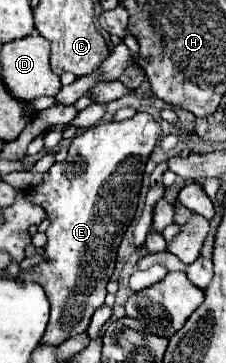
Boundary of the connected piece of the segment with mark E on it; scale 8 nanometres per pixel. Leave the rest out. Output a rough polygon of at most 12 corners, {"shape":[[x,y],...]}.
{"shape":[[148,112],[72,140],[28,198],[50,216],[24,280],[50,300],[44,344],[104,304],[144,166]]}

